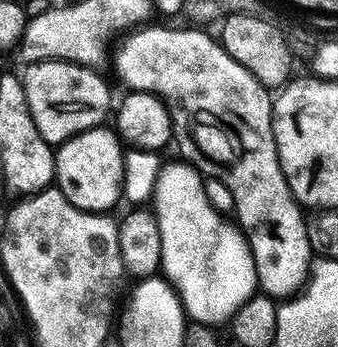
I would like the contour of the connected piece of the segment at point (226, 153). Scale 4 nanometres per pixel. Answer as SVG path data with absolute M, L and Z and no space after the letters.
M143 26L132 31L126 37L128 40L120 46L119 53L116 56L114 53L113 64L115 60L120 78L128 84L128 89L151 92L166 104L171 115L173 140L176 145L179 143L179 152L183 155L180 157L184 161L195 162L199 156L202 171L222 180L229 188L235 204L233 216L251 247L255 278L262 295L279 302L294 297L310 277L313 253L307 233L308 221L303 220L304 209L296 204L279 165L271 125L272 93L261 82L257 82L257 78L253 78L245 66L237 63L216 37L214 40L195 28L151 27Z

